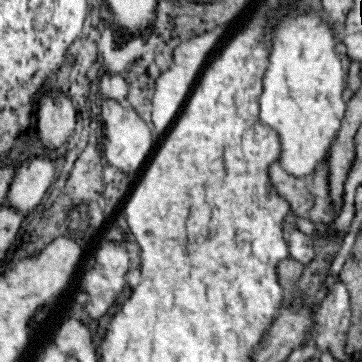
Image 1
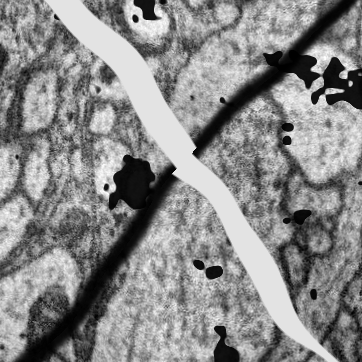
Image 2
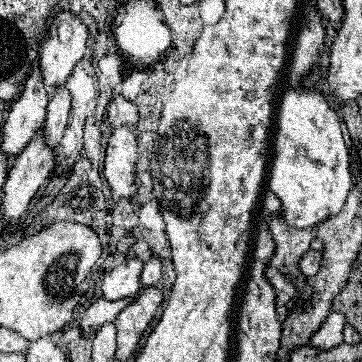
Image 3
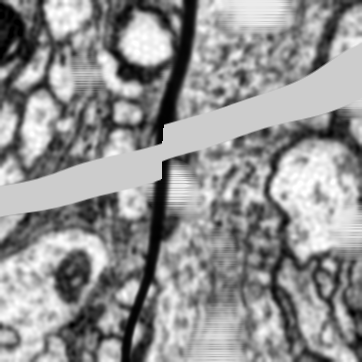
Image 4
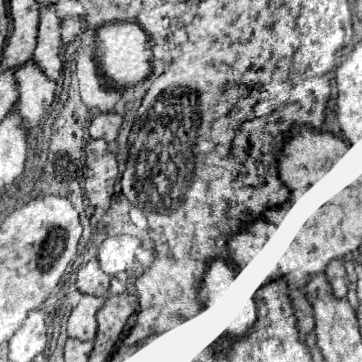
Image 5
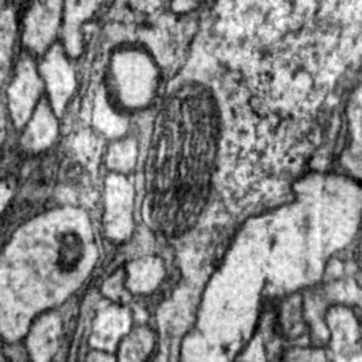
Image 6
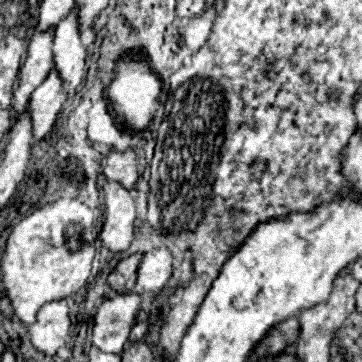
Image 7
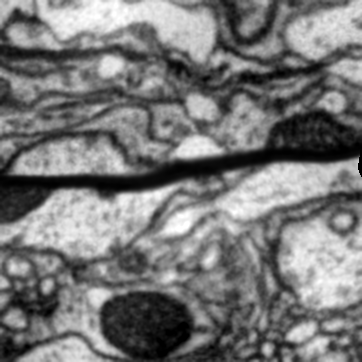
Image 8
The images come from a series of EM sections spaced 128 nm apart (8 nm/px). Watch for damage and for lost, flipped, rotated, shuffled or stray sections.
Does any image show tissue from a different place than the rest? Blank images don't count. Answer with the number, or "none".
8

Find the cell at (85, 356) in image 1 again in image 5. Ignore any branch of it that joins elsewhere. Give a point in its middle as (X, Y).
(81, 322)

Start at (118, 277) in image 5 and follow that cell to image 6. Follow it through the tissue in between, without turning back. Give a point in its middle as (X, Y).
(140, 313)

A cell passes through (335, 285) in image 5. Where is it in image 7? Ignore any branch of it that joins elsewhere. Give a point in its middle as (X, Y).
(319, 323)

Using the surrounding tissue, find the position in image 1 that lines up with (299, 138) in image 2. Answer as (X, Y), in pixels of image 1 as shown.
(284, 151)

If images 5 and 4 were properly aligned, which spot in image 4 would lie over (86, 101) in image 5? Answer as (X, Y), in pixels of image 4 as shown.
(109, 103)

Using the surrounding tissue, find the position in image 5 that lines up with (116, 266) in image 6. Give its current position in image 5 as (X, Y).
(100, 247)

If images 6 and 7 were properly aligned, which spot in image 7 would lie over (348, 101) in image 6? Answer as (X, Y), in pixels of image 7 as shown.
(352, 94)

